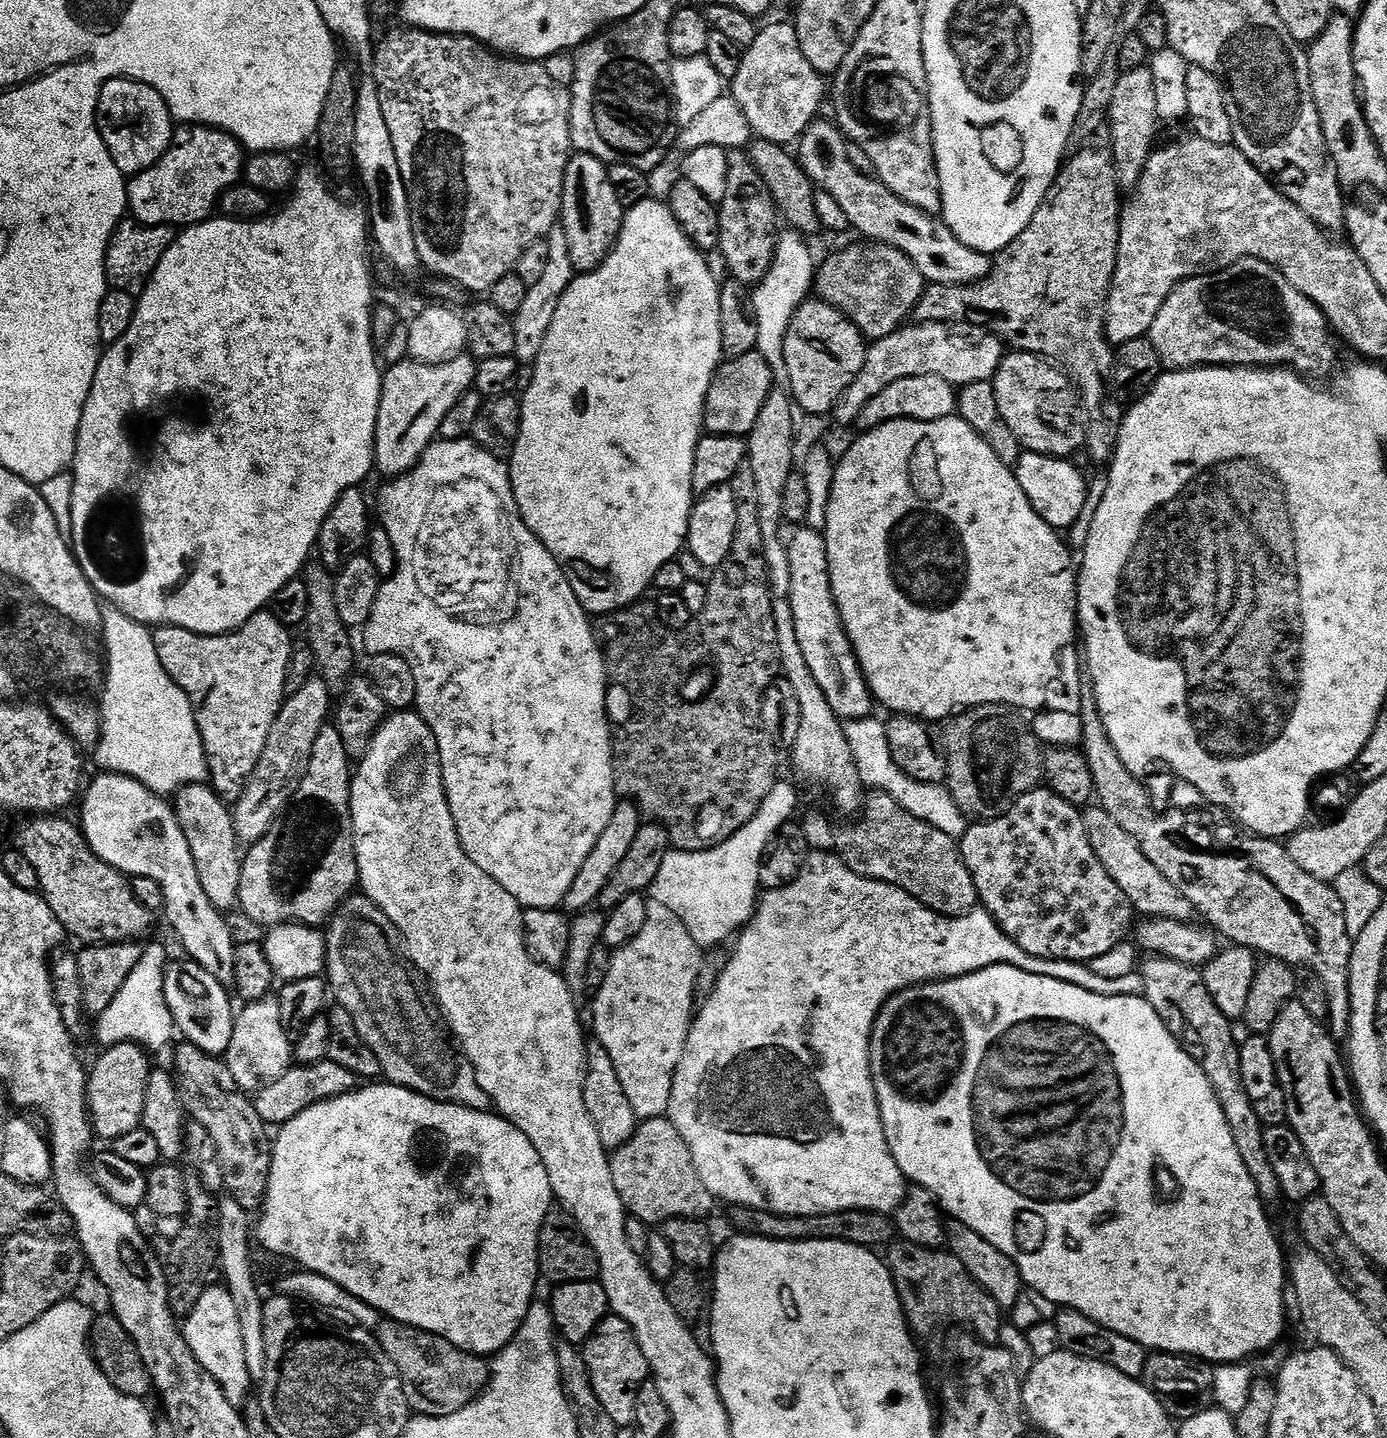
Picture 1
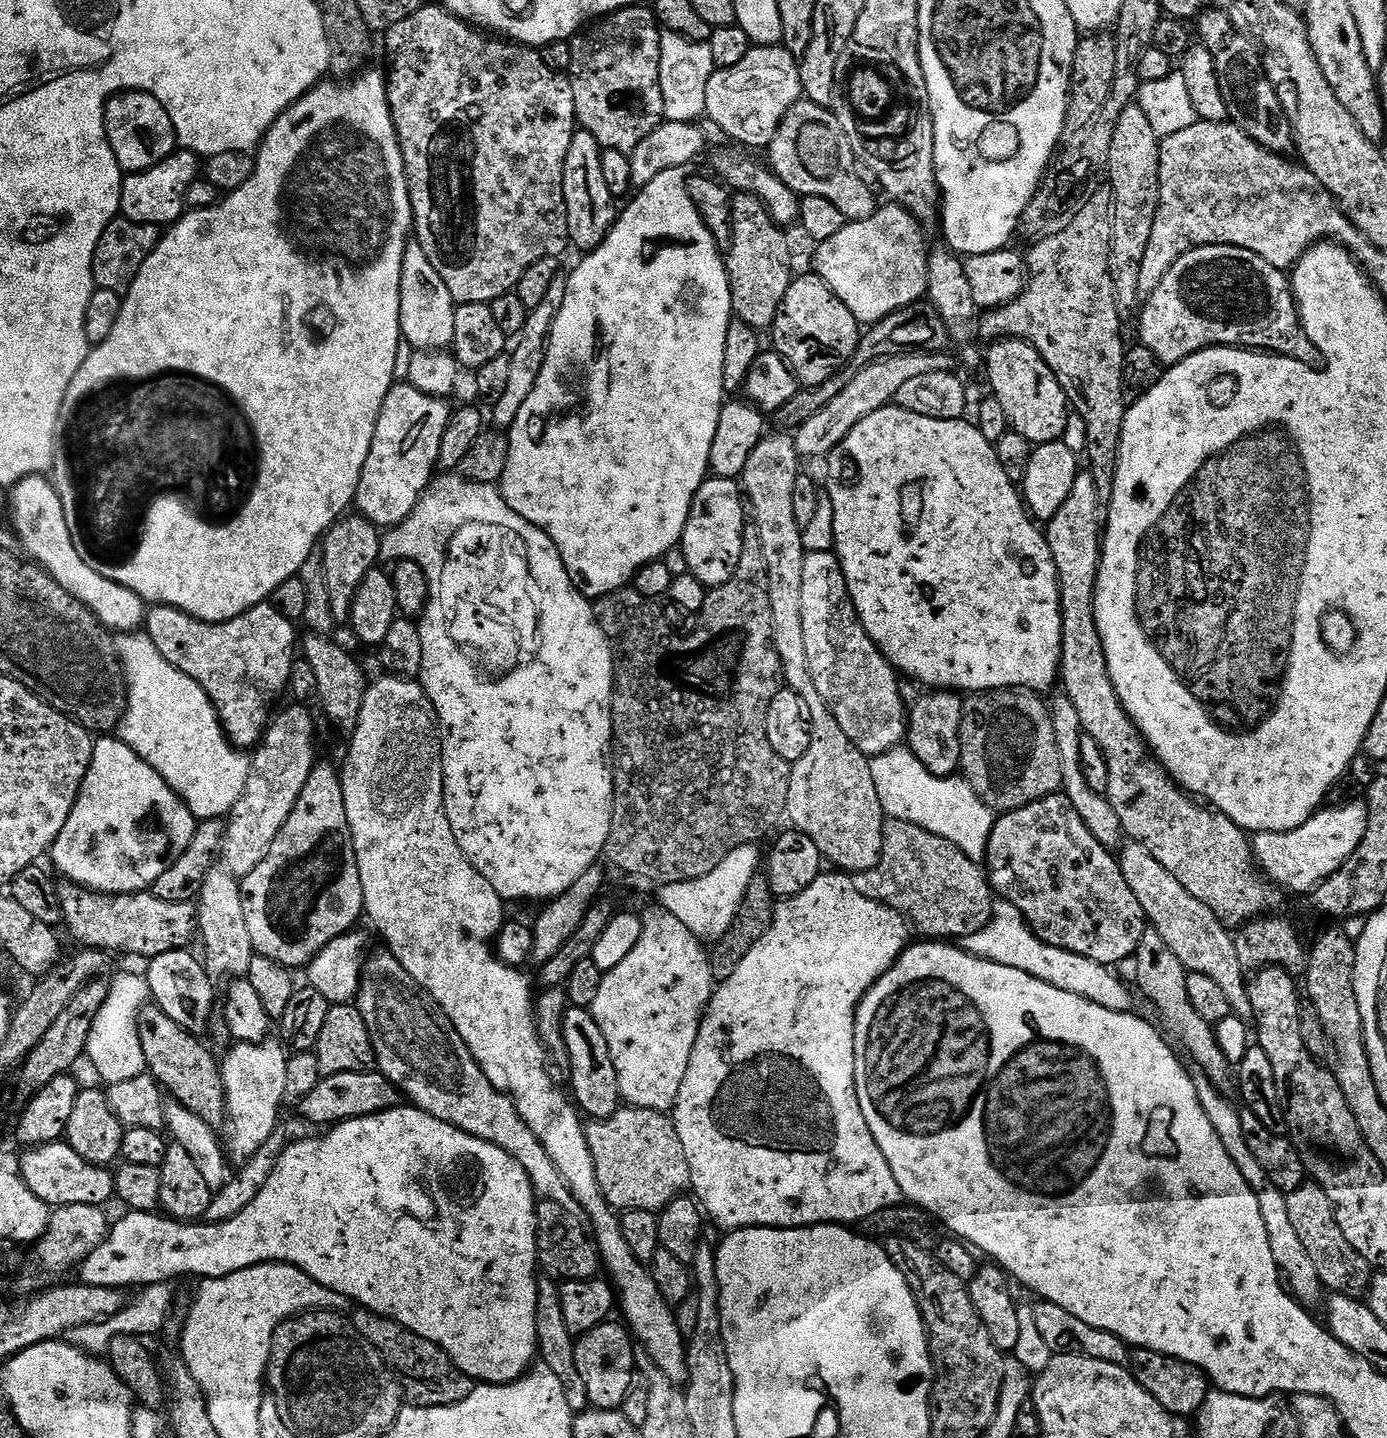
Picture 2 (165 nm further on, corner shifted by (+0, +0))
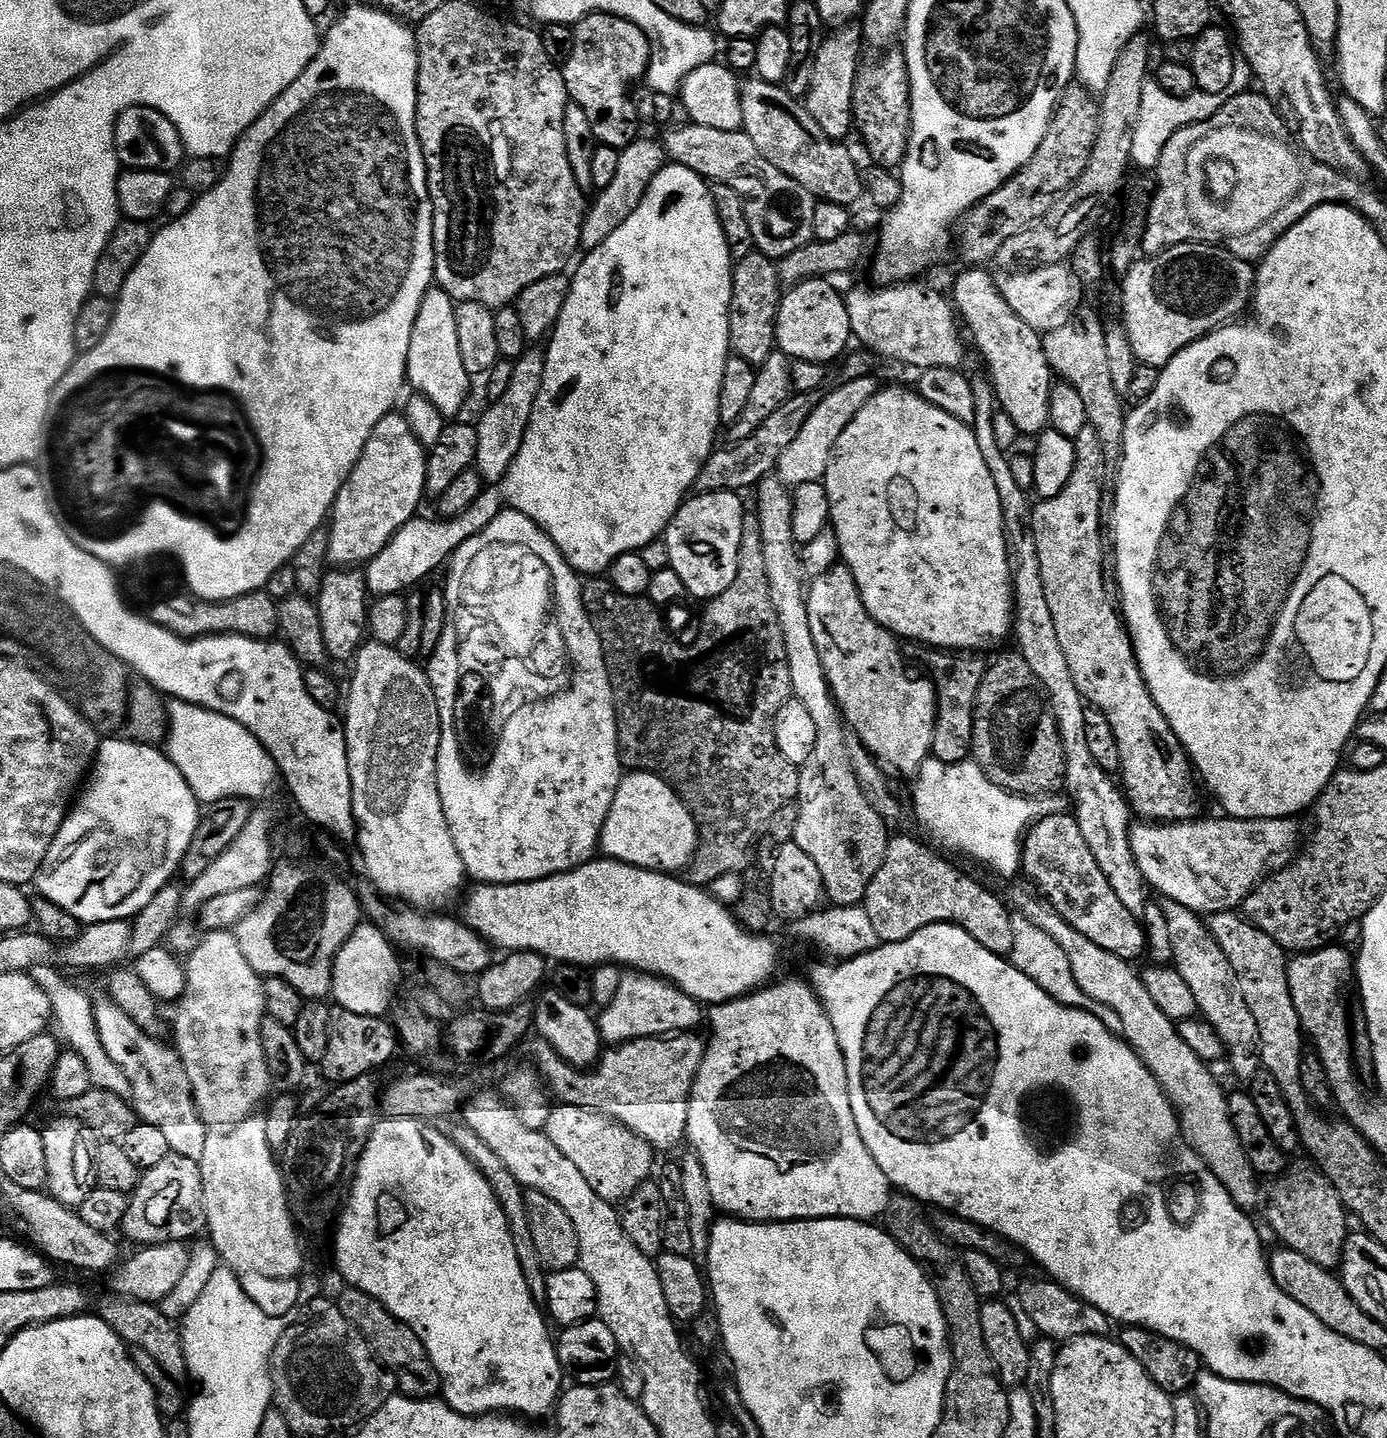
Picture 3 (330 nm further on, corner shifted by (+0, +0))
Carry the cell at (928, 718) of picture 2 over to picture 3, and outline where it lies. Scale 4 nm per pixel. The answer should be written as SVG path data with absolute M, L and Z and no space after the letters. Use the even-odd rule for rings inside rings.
M915 642L905 643L902 651L909 661L917 660L922 667L932 668L930 679L936 686L936 725L932 756L943 764L965 763L972 755L976 695L982 686L986 664L976 654L955 650L929 650L925 645Z

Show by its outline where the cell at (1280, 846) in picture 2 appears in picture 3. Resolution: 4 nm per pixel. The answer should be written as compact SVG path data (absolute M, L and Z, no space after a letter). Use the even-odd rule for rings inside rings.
M1292 818L1279 820L1181 820L1178 824L1136 822L1128 829L1130 850L1138 870L1142 870L1144 883L1153 893L1161 892L1164 900L1173 900L1197 914L1230 912L1239 909L1244 899L1256 889L1257 884L1277 866L1293 859L1300 840L1300 828Z

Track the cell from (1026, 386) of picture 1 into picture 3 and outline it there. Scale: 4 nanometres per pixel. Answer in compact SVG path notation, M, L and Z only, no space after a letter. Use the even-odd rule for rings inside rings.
M972 266L964 271L968 272L962 273L961 276L957 278L956 285L953 286L952 292L950 291L950 296L954 301L954 307L958 313L959 319L962 321L963 327L966 329L970 340L970 335L972 335L972 340L974 343L976 343L976 348L978 351L980 351L981 358L984 359L986 363L988 363L988 368L990 371L992 371L992 373L990 373L990 379L992 381L992 389L996 391L996 403L998 405L999 411L1010 414L1010 418L1013 420L1014 426L1018 426L1018 430L1025 437L1032 435L1032 437L1035 437L1037 434L1045 431L1045 429L1049 427L1049 420L1051 418L1051 392L1054 385L1054 373L1052 371L1052 367L1050 366L1050 362L1046 358L1046 350L1044 349L1044 342L1041 333L1034 331L1034 329L1032 329L1030 326L1026 326L1026 322L1022 322L1022 318L1018 318L1018 314L1014 314L1014 310L1010 310L1010 305L1006 303L1006 298L1002 298L1002 294L1000 293L1000 286L995 275L992 277L990 273L984 272L988 270L985 270L980 266Z

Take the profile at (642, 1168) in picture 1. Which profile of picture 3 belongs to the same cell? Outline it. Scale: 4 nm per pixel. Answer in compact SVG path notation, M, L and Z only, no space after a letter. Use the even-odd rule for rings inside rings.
M557 1103L543 1133L550 1138L550 1142L554 1142L554 1146L558 1146L558 1150L562 1150L562 1154L566 1154L566 1158L570 1158L570 1162L574 1162L574 1167L582 1173L582 1178L590 1182L594 1194L598 1194L598 1198L603 1200L623 1202L631 1192L638 1190L638 1186L646 1183L651 1172L653 1175L653 1148L642 1138L638 1138L638 1134L601 1112Z

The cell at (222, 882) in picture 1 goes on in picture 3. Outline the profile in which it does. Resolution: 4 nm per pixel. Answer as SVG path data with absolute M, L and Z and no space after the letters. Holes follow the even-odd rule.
M209 931L207 935L187 953L184 993L174 1004L176 1017L170 1020L170 1036L172 1032L176 1039L174 1047L190 1078L201 1120L209 1129L227 1130L265 1103L272 1084L260 1037L260 1024L266 1019L264 980L242 958L242 948L231 931Z

